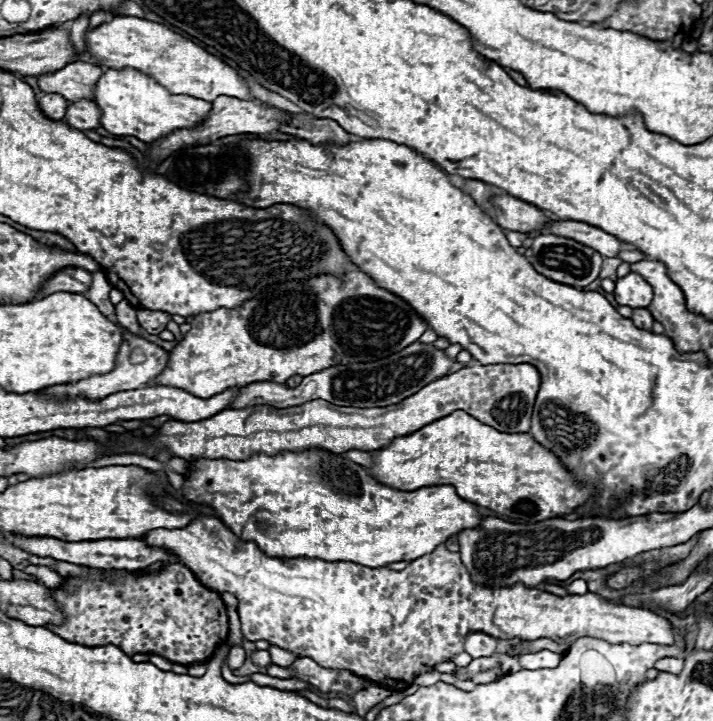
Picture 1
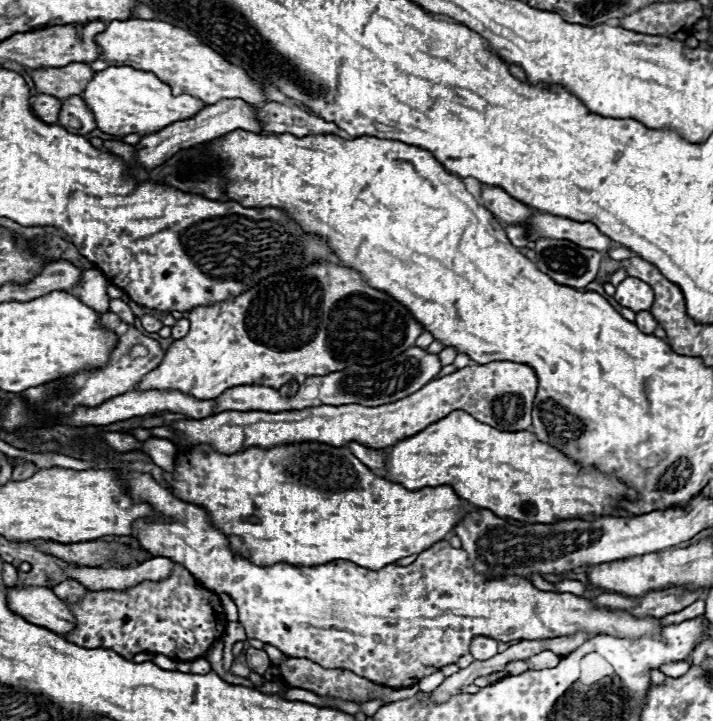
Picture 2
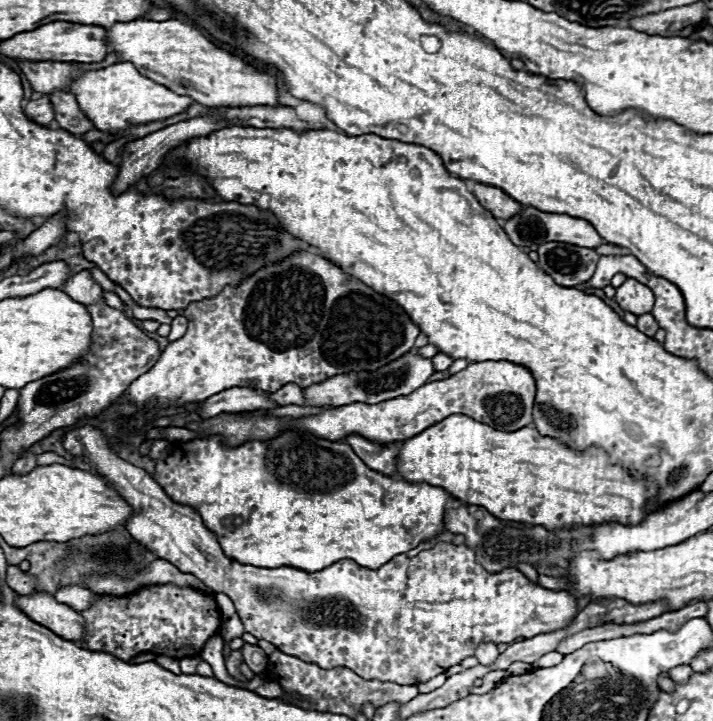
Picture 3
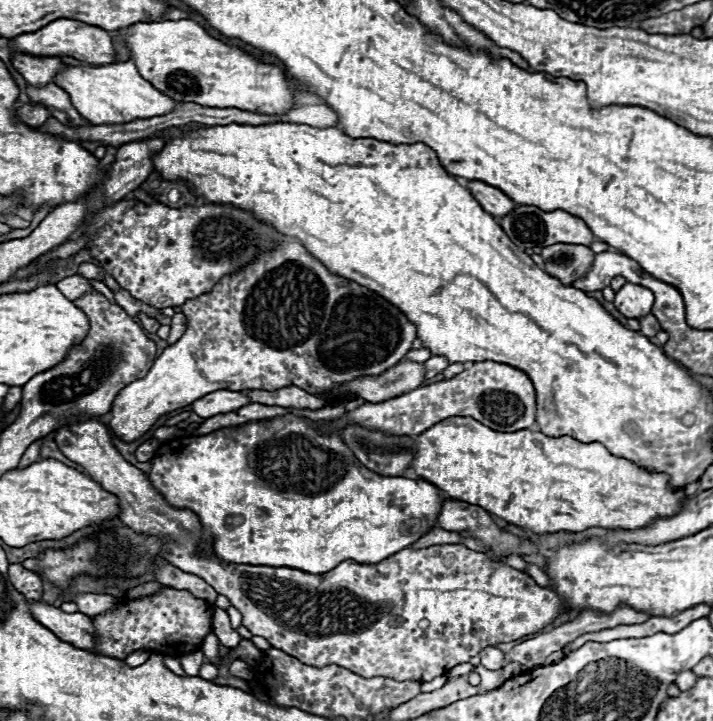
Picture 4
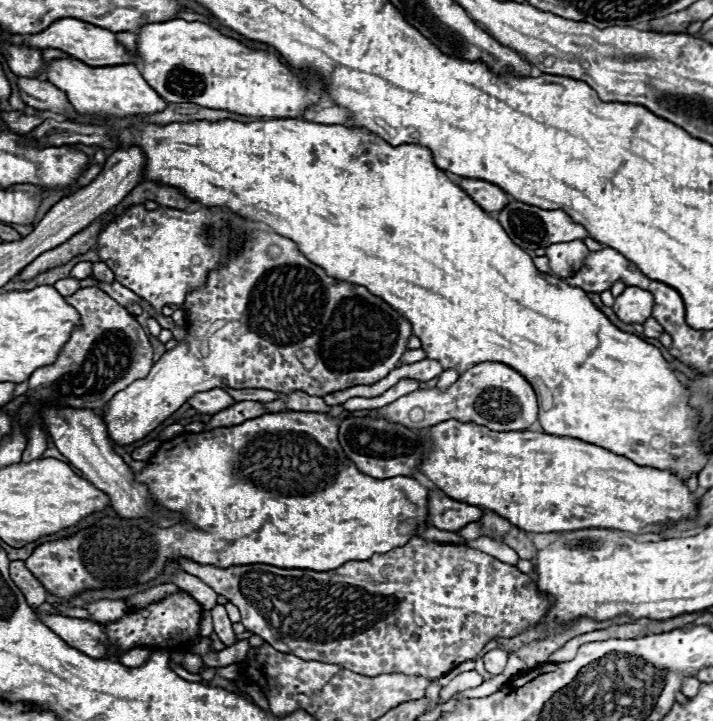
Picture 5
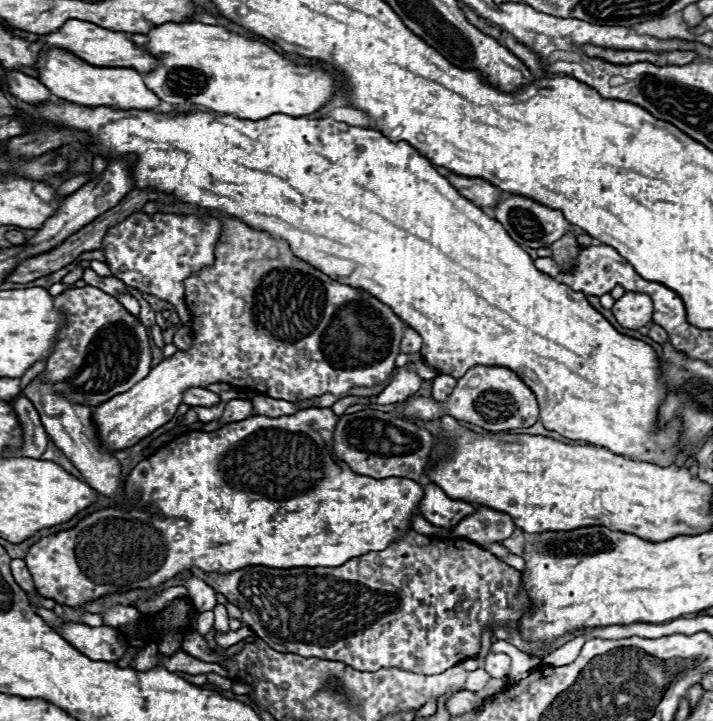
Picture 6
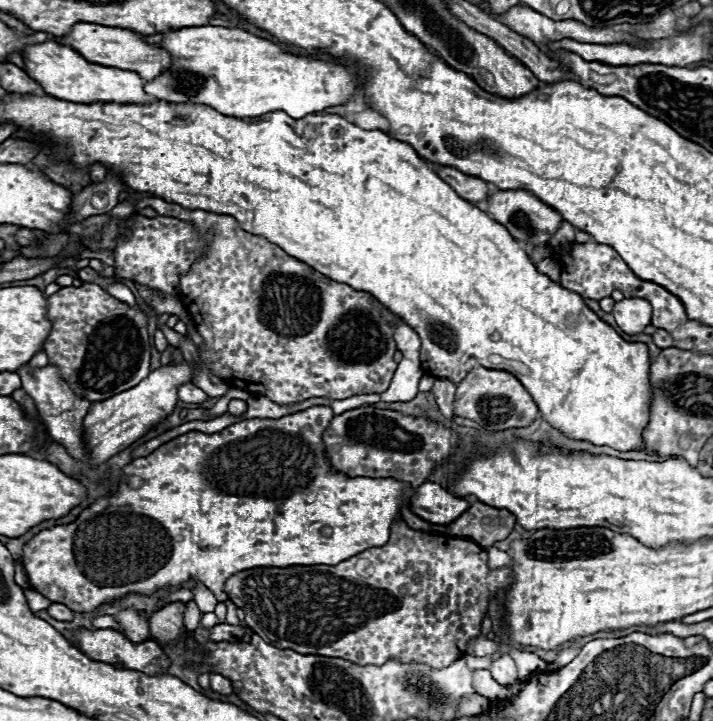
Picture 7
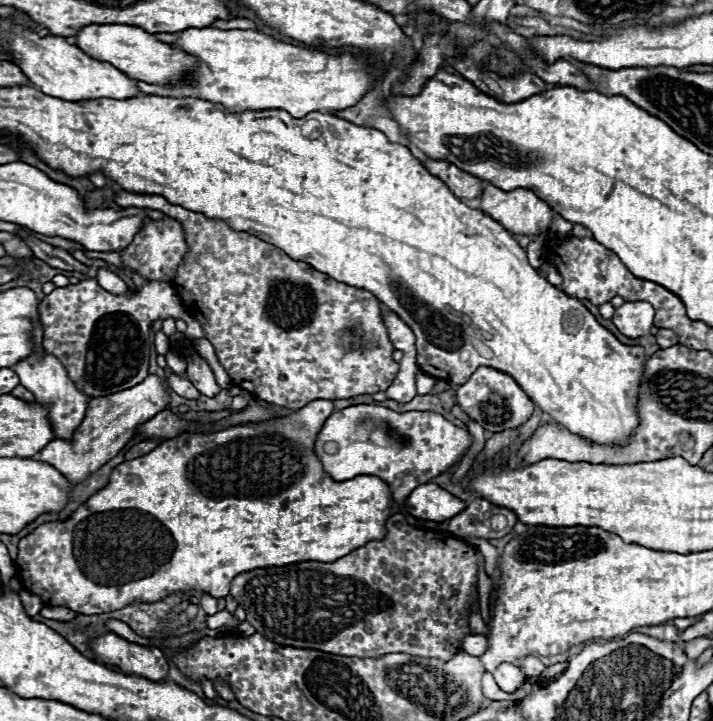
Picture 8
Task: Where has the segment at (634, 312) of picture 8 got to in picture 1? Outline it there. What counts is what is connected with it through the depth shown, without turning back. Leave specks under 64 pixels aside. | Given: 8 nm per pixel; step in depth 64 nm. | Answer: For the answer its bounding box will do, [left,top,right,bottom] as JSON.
[614,274,652,308]

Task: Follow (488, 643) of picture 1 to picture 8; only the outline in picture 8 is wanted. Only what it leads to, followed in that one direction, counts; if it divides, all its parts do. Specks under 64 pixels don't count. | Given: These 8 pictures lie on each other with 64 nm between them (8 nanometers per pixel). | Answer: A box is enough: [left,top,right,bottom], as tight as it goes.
[494,664,526,694]

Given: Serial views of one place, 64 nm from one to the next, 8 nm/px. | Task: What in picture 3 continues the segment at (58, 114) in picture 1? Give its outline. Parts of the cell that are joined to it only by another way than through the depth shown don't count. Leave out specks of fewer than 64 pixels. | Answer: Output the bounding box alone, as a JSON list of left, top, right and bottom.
[24,96,54,126]

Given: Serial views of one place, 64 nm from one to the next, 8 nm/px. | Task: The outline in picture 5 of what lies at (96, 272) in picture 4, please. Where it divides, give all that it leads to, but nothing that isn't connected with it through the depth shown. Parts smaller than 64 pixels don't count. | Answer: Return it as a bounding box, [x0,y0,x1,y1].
[70,262,92,280]

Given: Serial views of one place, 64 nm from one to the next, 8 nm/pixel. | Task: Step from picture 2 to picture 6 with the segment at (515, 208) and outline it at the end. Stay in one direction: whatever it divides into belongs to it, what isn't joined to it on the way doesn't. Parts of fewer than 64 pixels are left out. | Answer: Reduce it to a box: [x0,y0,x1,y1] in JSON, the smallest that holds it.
[446,172,500,208]

